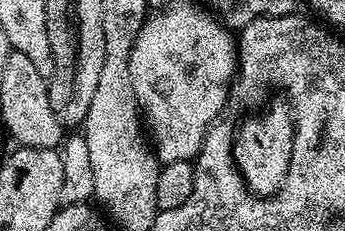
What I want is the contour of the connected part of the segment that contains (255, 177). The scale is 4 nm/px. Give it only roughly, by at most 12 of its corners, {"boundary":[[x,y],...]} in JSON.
{"boundary":[[281,98],[238,125],[233,159],[268,198],[289,169],[292,108]]}

